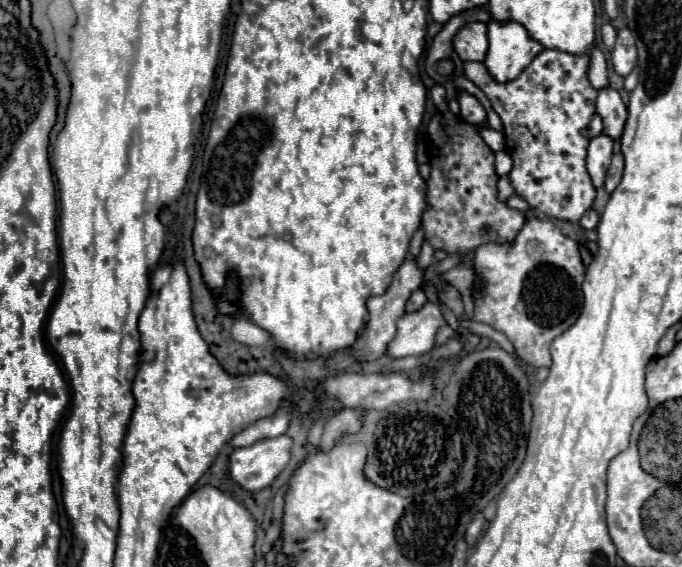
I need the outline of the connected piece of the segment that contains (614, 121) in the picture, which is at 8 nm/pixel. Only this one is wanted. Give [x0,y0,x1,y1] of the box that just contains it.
[597,88,627,140]

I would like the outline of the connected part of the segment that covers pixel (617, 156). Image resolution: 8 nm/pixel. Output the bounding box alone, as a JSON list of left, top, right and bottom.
[605,142,623,192]

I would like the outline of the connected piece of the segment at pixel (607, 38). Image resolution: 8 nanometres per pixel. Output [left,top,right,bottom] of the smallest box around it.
[601,24,617,52]

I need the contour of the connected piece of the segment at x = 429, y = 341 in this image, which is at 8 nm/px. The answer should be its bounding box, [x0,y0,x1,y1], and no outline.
[387,302,445,358]

